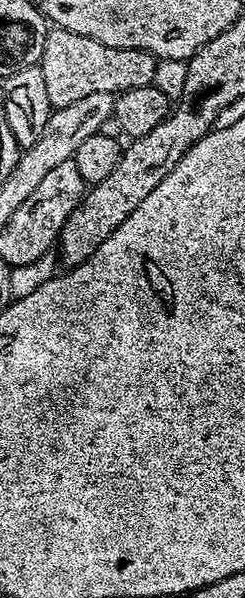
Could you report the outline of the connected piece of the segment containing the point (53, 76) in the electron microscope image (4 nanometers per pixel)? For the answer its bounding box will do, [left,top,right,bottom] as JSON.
[40,27,159,109]

